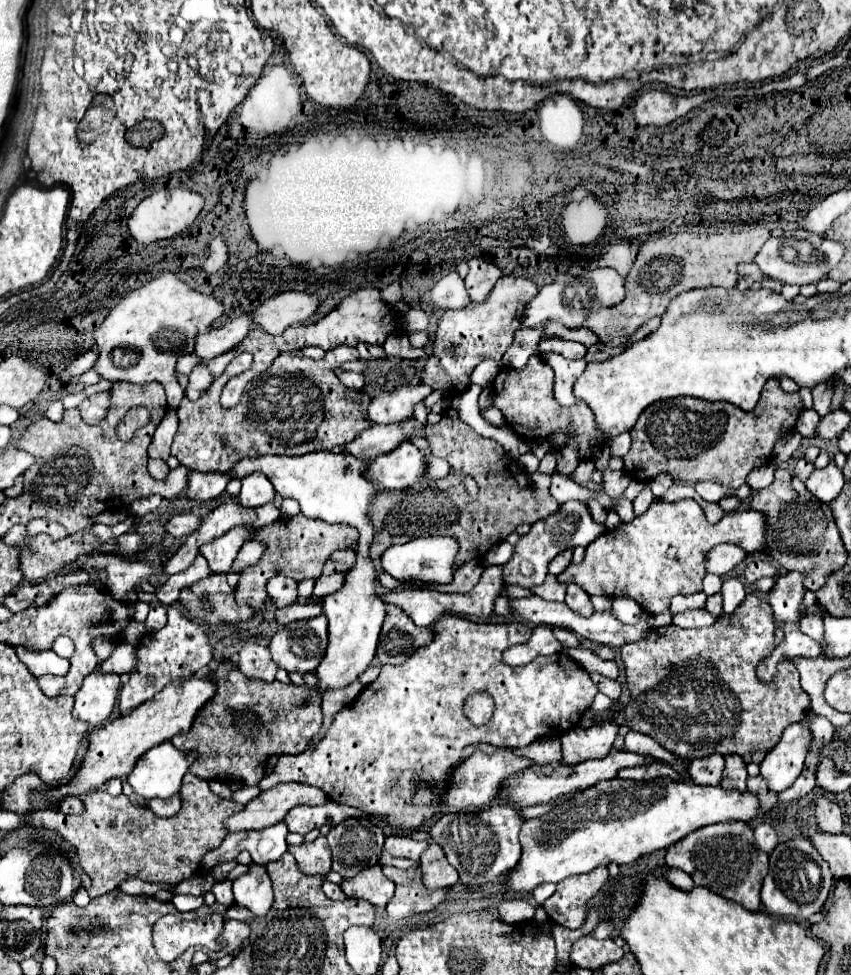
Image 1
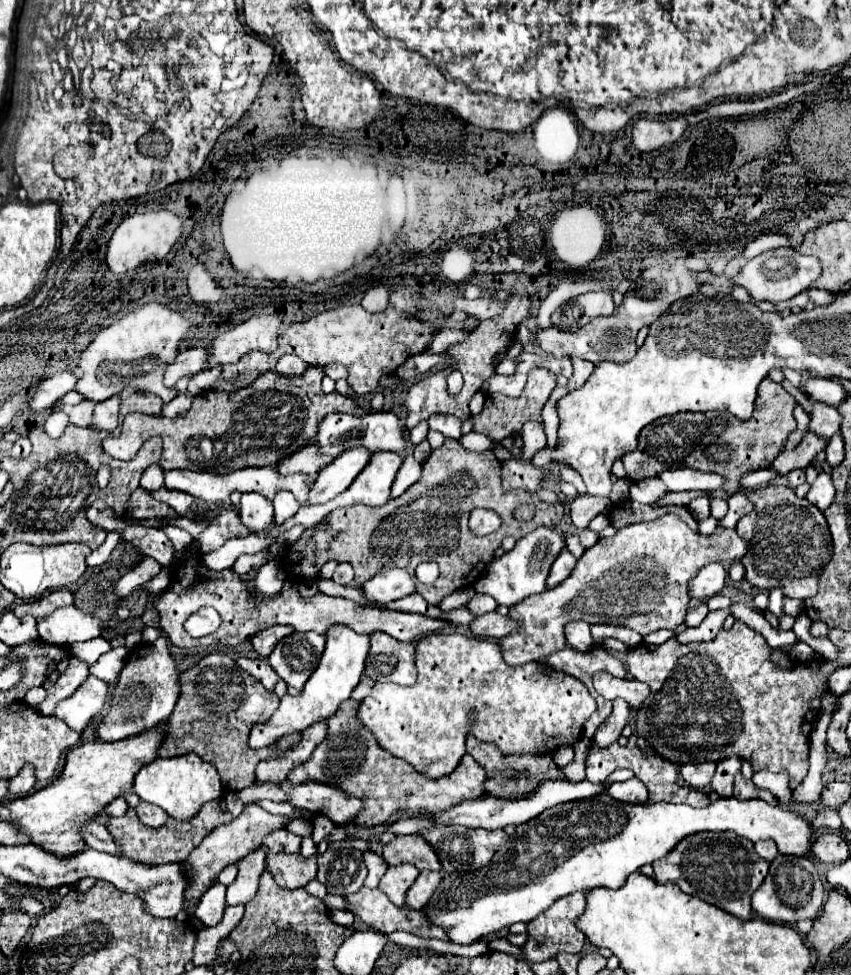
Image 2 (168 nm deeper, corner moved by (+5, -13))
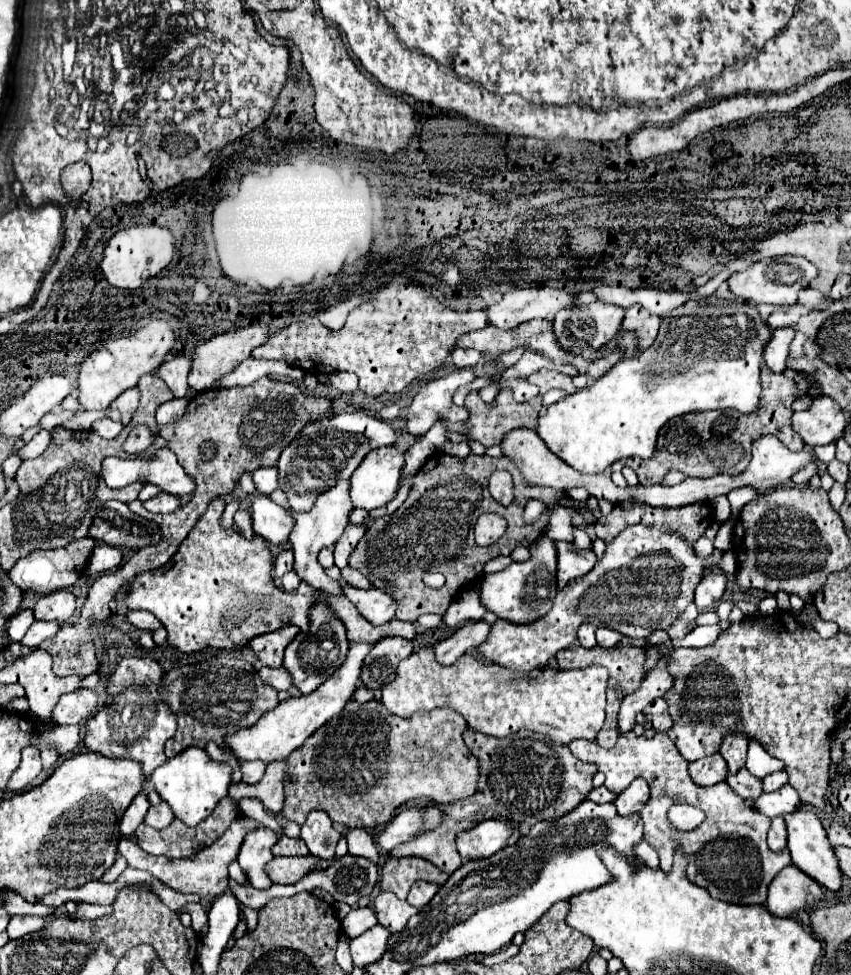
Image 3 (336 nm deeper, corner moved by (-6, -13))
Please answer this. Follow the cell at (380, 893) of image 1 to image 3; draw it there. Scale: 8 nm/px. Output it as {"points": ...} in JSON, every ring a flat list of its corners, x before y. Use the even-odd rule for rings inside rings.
{"points":[[381,891,375,895,373,901,373,909,377,913,379,923,389,931,389,933,399,933,405,923,409,921,409,917,413,917,417,913,415,907,411,907,407,901,397,899,393,893,389,891]]}

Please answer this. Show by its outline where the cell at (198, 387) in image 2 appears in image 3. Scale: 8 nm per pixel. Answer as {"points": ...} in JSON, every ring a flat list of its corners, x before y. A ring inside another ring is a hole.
{"points":[[247,359,243,365,239,365,233,373,225,375,223,379,217,381,217,387,237,387,237,385,251,385,257,379,265,375,289,375,297,381,303,379,303,371,299,367,291,367,281,361,257,361,257,359]]}

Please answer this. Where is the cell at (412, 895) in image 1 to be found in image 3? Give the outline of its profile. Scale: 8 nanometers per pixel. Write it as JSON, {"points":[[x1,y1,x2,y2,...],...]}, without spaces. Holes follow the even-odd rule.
{"points":[[389,857,381,869,379,889,391,891,399,899,405,899,409,893,409,887,417,879,435,881,435,883,443,885,449,879,449,875,439,871,433,863,429,863,427,859,421,859,421,857,401,857,401,859]]}

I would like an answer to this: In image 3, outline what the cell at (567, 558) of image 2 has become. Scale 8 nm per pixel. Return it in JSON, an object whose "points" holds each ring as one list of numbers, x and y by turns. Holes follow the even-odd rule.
{"points":[[553,541,553,543,557,549,557,587,559,589,563,589,569,581,577,577,583,577,595,567,597,559,591,549,579,551,575,549,573,543,567,543,567,541]]}

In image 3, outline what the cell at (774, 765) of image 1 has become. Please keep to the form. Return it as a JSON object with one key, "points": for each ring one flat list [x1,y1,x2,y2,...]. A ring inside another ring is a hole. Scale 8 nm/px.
{"points":[[777,771,777,773,771,773,763,779,763,791,777,791,779,787,783,787,785,783,789,781,787,773,785,771]]}

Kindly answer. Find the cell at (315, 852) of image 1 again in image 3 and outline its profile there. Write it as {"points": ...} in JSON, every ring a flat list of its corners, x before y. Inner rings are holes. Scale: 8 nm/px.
{"points":[[313,855,307,857,275,857,265,865,265,871,273,883,297,883,303,875,307,875,307,867,317,863]]}

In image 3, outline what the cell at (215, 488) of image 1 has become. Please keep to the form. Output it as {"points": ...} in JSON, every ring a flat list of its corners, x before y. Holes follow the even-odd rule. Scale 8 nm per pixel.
{"points":[[159,493,157,497,153,497,153,499,149,499,149,501,143,503,143,507,147,511,151,511,151,513,171,513,179,505,181,503,179,503,179,499,175,495,165,495,165,493]]}

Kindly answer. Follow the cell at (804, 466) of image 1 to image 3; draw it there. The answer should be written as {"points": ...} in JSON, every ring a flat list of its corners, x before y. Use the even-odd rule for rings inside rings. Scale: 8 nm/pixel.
{"points":[[805,465,805,467,801,467,799,471,795,471,795,473,791,475,791,483,793,483,795,487,803,487,803,485,809,483,809,479,811,479,813,475,817,475,817,467,815,467,815,465]]}

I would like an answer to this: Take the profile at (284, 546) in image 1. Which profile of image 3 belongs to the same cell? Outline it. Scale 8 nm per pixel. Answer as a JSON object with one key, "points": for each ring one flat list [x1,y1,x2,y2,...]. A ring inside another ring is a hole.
{"points":[[437,453,429,459,427,467,413,477,413,485,405,503,393,515,373,519,367,533,351,553,349,565,353,569,359,569,377,589,387,589,389,593,393,593,393,599,399,607,399,611,395,613,397,619,417,621,417,617,423,613,443,615,453,599,471,581,479,581,483,577,485,563,503,555,503,549,499,549,497,545,479,547,475,543,473,527,479,513,489,511,507,517,507,555,511,555,511,551,519,545,529,547,529,539,533,545,547,527,549,511,543,511,539,521,531,525,523,521,525,505,531,499,539,499,549,507,553,503,559,503,559,491,529,485,519,473,517,465,507,457,495,459,489,455,469,455,465,461,457,461,445,453],[497,469,517,473,517,493,515,501,509,507,499,505,483,493,489,491,487,477,491,477,491,473],[435,571,443,573,447,579,445,585,439,589,427,587,423,583,423,575]]}

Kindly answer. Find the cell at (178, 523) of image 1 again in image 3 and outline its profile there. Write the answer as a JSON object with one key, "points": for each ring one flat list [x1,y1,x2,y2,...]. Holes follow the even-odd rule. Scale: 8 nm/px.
{"points":[[109,501,109,509,99,509,95,515,89,537,109,543,113,547,143,549,161,539,159,527,127,509,125,503]]}

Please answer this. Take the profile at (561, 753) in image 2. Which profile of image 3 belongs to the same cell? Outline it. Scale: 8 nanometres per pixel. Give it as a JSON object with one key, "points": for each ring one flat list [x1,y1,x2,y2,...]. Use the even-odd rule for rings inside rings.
{"points":[[633,731,625,733,619,737,617,745,613,749,603,749,599,747,595,741,573,741,569,743,571,753,587,763,595,763,599,771,605,773,605,787,609,791,621,793,625,791,637,777,643,777,649,787,651,787,651,797,645,803,643,811,641,811,641,819,645,823,645,839,649,841,649,845,659,853,661,859,661,869,669,871,671,863,673,863,673,851,675,847,683,847,689,853,689,867,687,867,687,877,691,883,707,889,715,899,721,901,729,901,729,903,737,903,737,905,763,905,767,899,767,887,773,881,773,877,787,865,791,865,791,855,789,849,785,847,783,851,771,851,767,847,767,831,769,831,769,817,765,817,763,813,755,811,753,807,749,807,745,803,745,799,741,799,725,781,711,785,711,787,699,787,689,779,687,773,687,763,681,757,681,753,677,751,677,747,673,745,673,741,669,739,667,733,655,733,651,739,647,737,637,737],[677,803,685,803,685,805,693,805,699,807,705,813,705,821,701,823,701,827,697,827,695,831,679,831,671,825,671,821,667,819,667,811,671,809,671,805]]}

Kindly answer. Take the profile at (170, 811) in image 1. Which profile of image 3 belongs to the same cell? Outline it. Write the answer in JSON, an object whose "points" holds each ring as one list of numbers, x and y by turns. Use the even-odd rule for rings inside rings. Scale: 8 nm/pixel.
{"points":[[165,801,161,805,157,805,157,807,149,807,149,811,145,815,145,823,149,827,153,827,153,829,165,829,165,827,169,827,169,823,173,819,175,819,173,811,169,809,169,805]]}

